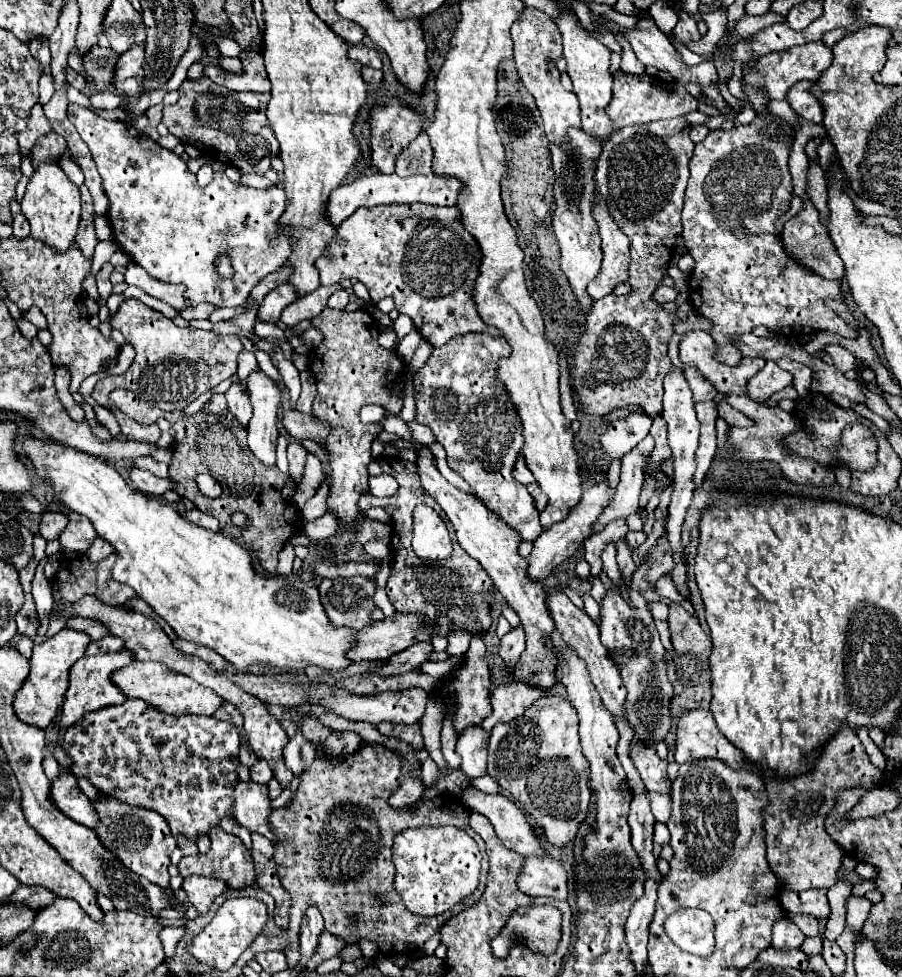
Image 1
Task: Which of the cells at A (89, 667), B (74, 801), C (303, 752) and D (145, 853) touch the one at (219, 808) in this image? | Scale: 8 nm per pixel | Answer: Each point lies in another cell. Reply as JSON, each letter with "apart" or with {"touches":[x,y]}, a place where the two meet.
{"A":{"touches":[75,723]},"B":{"touches":[73,775]},"C":"apart","D":{"touches":[143,808]}}

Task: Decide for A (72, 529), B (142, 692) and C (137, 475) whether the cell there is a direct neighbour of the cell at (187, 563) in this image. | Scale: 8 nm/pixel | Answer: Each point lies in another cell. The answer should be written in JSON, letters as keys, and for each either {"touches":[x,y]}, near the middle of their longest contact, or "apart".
{"A":{"touches":[86,518]},"B":"apart","C":{"touches":[138,488]}}

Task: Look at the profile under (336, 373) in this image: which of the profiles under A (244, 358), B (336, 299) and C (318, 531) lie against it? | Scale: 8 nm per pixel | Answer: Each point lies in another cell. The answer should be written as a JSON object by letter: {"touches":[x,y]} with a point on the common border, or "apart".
{"A":"apart","B":{"touches":[335,308]},"C":{"touches":[335,515]}}

